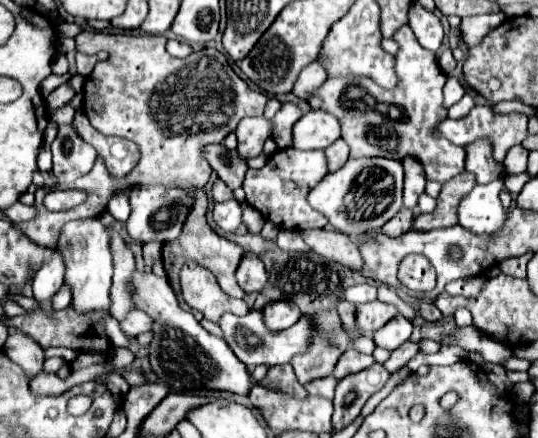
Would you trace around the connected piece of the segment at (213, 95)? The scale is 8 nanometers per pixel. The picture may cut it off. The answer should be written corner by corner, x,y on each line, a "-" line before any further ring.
83,30
75,36
77,50
85,54
97,54
105,50
109,58
97,62
95,70
85,78
83,86
83,112
91,126
101,134
133,140
141,150
141,160
121,184
177,184
183,188
203,188
211,176
211,166
199,156
203,144
223,142
223,138
233,132
241,118
263,116
267,96
263,92
251,90
243,82
227,58
215,48
203,48
179,60
167,54
165,36
129,36
129,34
109,34
99,30

